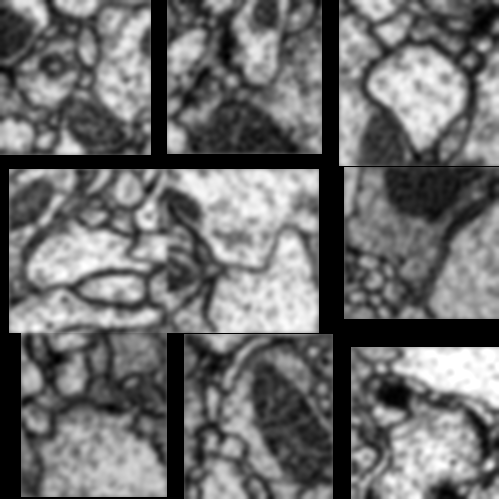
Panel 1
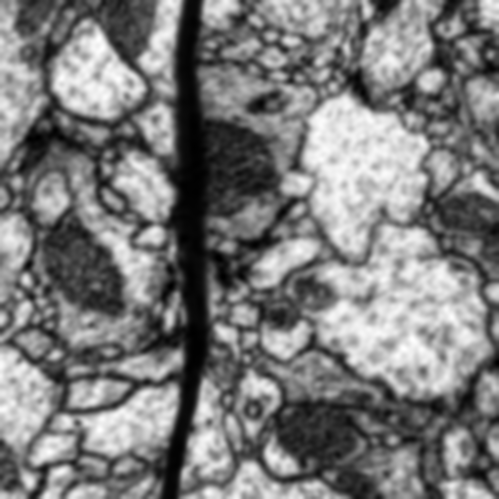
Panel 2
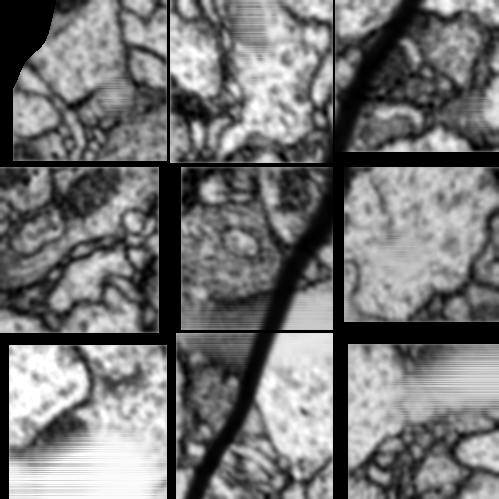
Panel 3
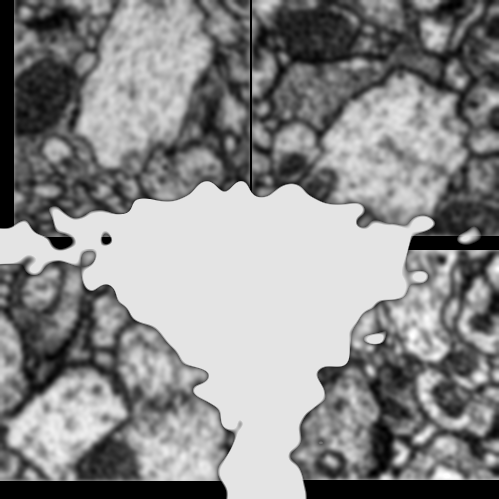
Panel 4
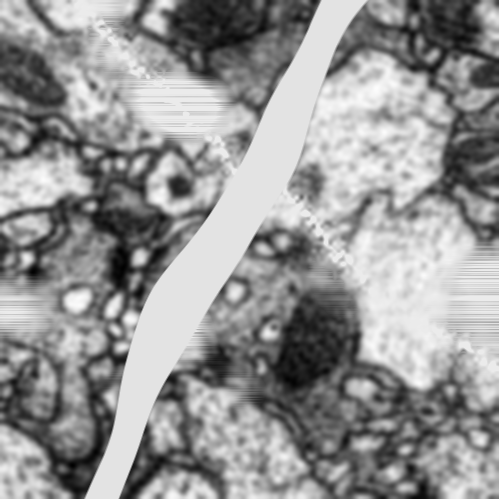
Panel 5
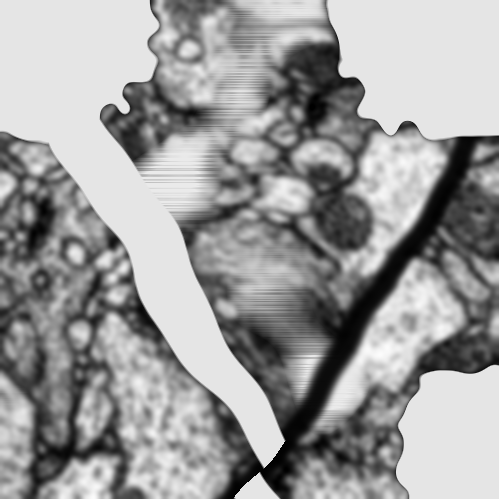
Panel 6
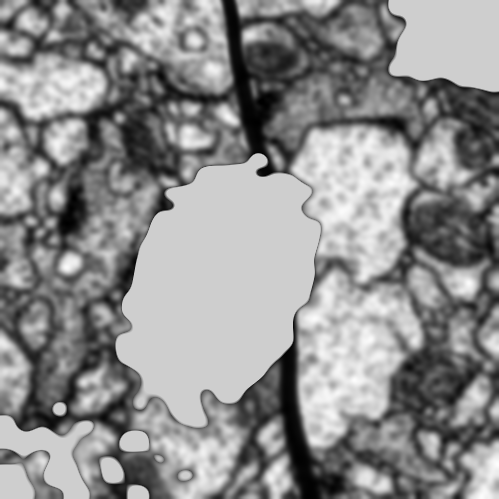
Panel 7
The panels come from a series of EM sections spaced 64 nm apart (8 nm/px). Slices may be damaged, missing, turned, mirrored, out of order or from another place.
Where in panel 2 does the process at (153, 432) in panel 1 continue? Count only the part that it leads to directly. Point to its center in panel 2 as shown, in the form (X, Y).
(314, 377)

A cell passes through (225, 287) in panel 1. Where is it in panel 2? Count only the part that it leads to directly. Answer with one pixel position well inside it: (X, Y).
(369, 169)

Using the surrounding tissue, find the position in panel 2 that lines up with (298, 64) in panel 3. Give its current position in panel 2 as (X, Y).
(214, 444)

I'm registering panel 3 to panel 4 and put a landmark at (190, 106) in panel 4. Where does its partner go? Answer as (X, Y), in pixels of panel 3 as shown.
(373, 455)

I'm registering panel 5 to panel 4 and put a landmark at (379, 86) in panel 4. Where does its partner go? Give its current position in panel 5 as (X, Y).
(343, 65)

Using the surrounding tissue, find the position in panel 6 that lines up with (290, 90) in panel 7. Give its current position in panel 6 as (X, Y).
(339, 94)

